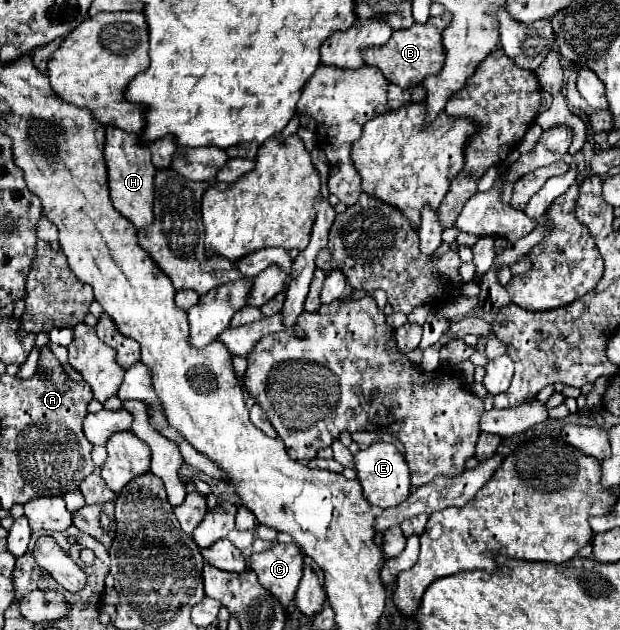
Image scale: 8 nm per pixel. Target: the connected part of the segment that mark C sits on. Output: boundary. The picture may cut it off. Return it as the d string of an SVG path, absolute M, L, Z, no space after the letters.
M278 543L264 553L252 553L248 561L260 585L278 597L280 605L286 609L294 601L304 569L300 549L294 543Z

